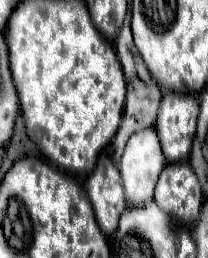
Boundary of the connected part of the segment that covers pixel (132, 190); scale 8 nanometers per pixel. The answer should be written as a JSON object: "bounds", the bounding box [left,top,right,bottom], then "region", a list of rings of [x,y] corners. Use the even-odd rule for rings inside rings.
{"bounds":[119,128,165,206],"region":[[[155,128],[135,132],[129,138],[123,158],[119,162],[119,172],[123,178],[123,188],[129,206],[145,204],[153,198],[157,176],[163,166],[165,156],[161,152]]]}

